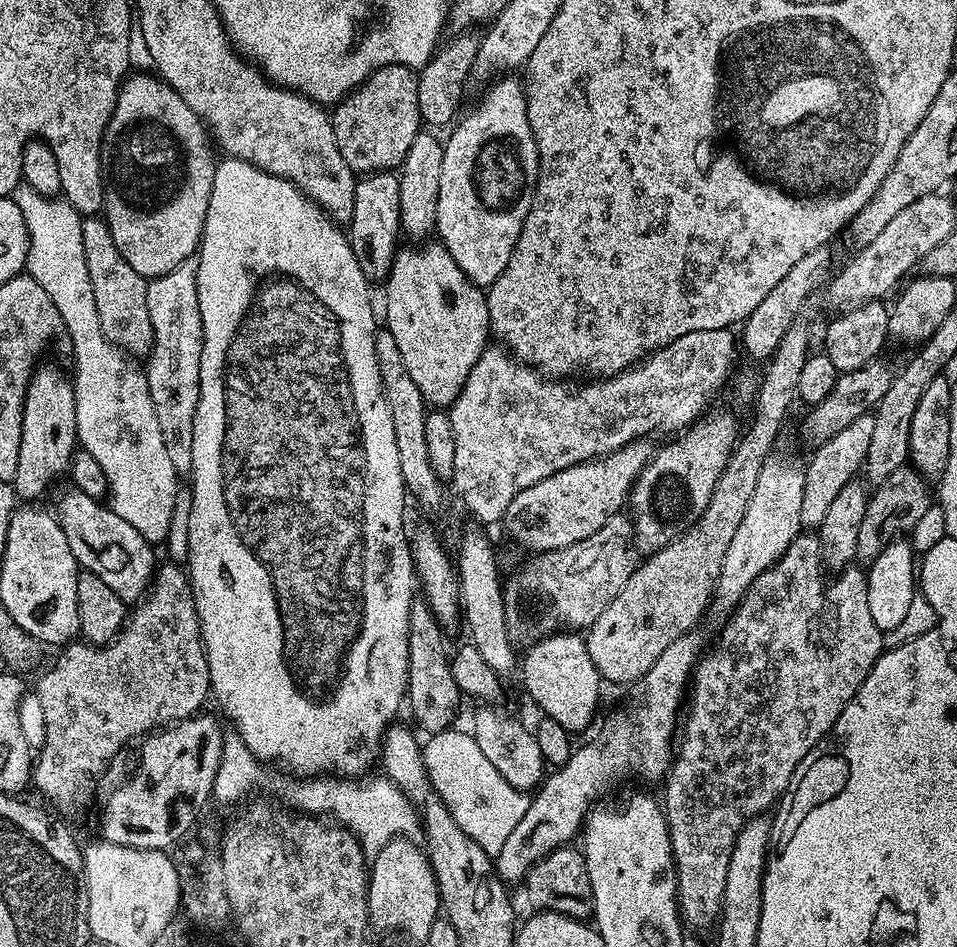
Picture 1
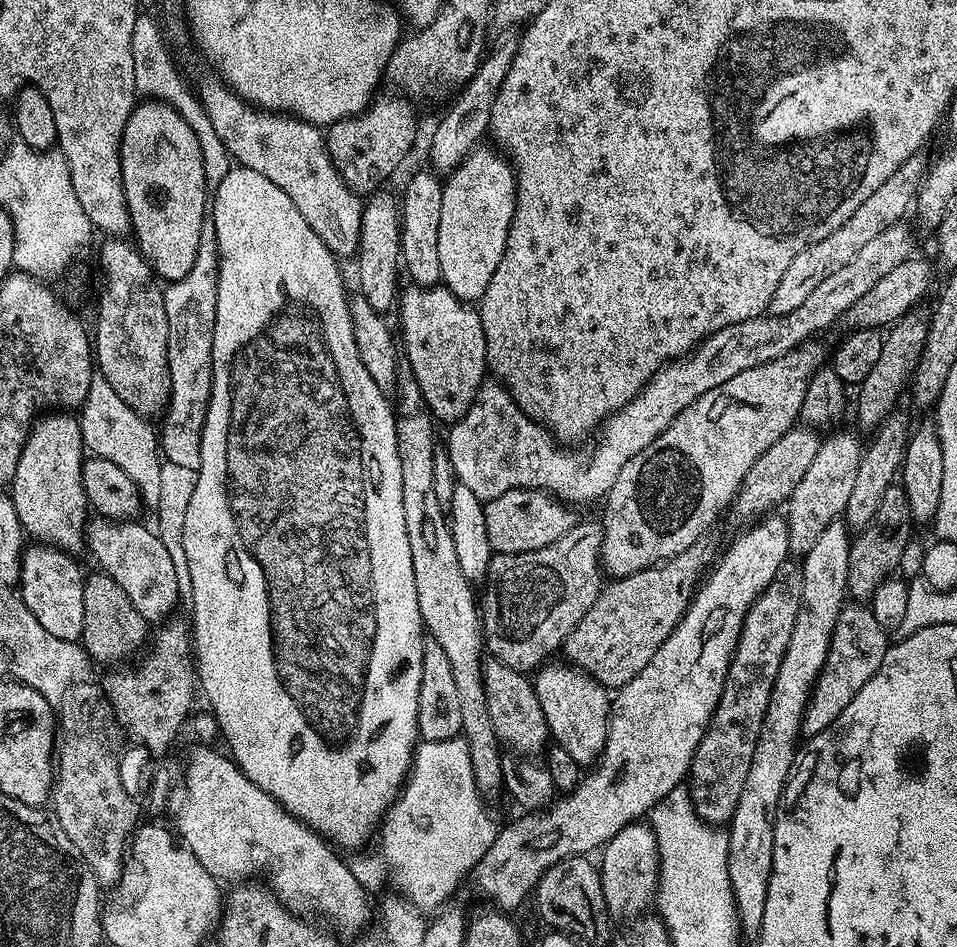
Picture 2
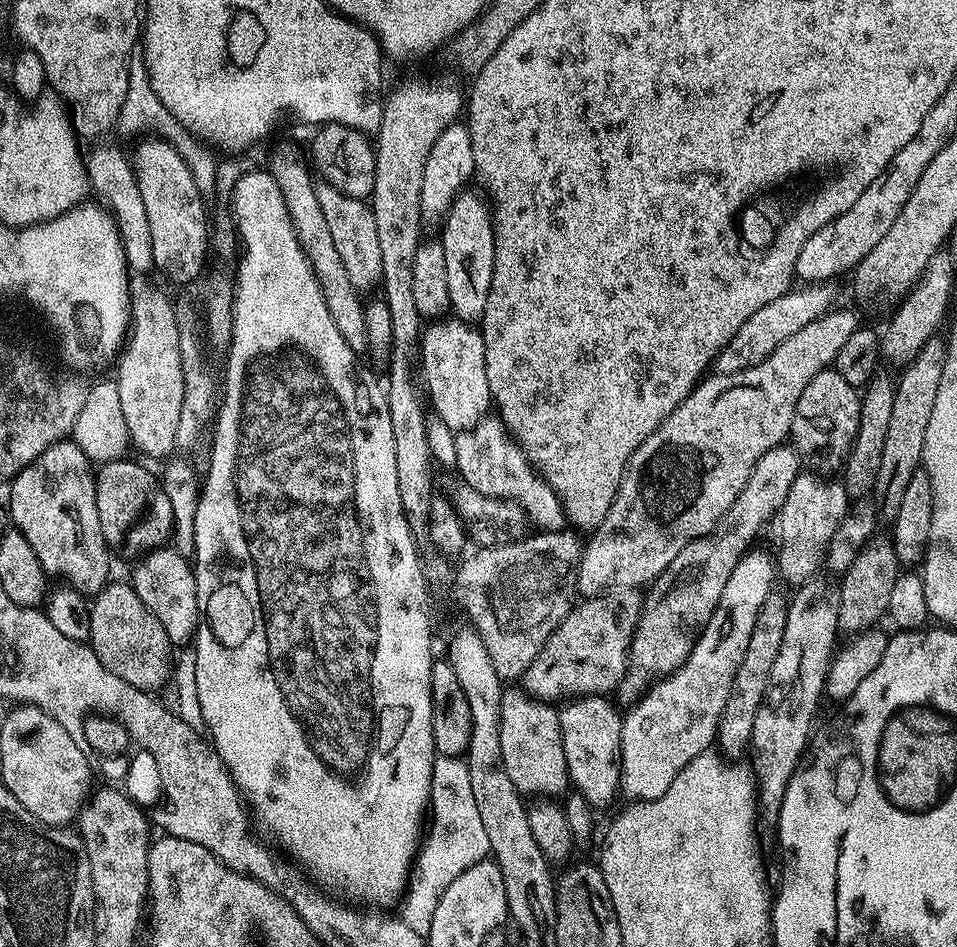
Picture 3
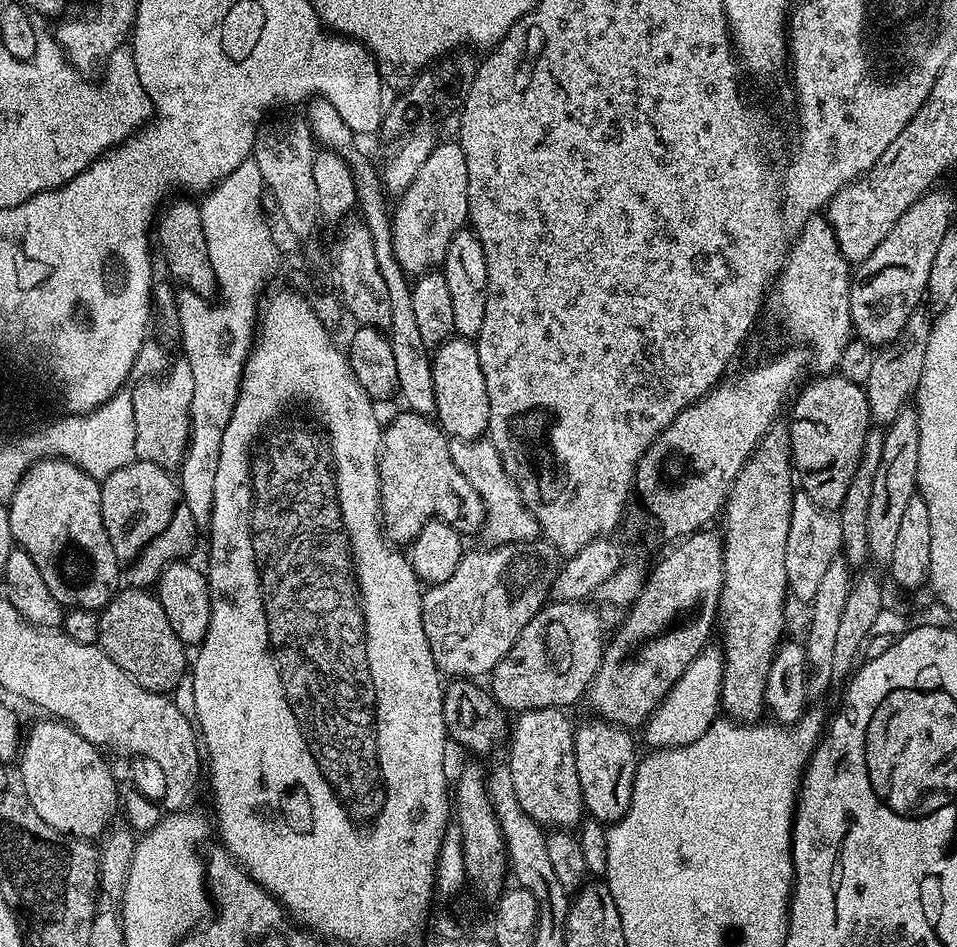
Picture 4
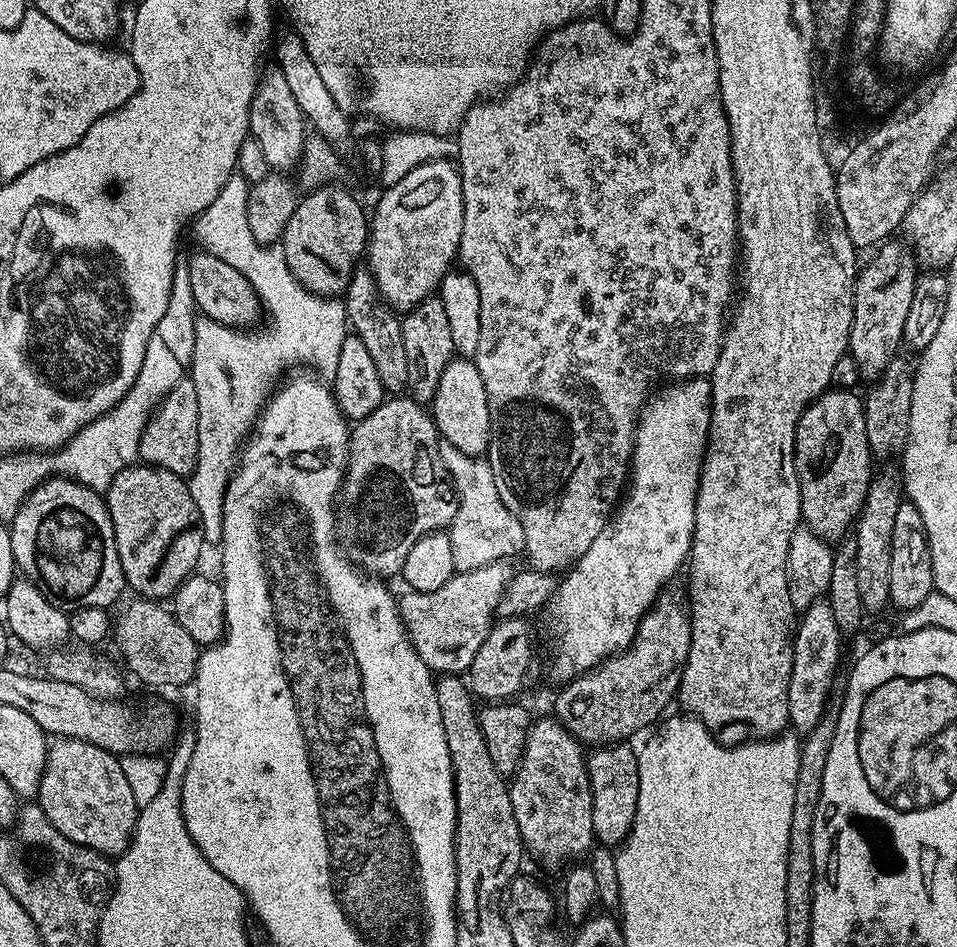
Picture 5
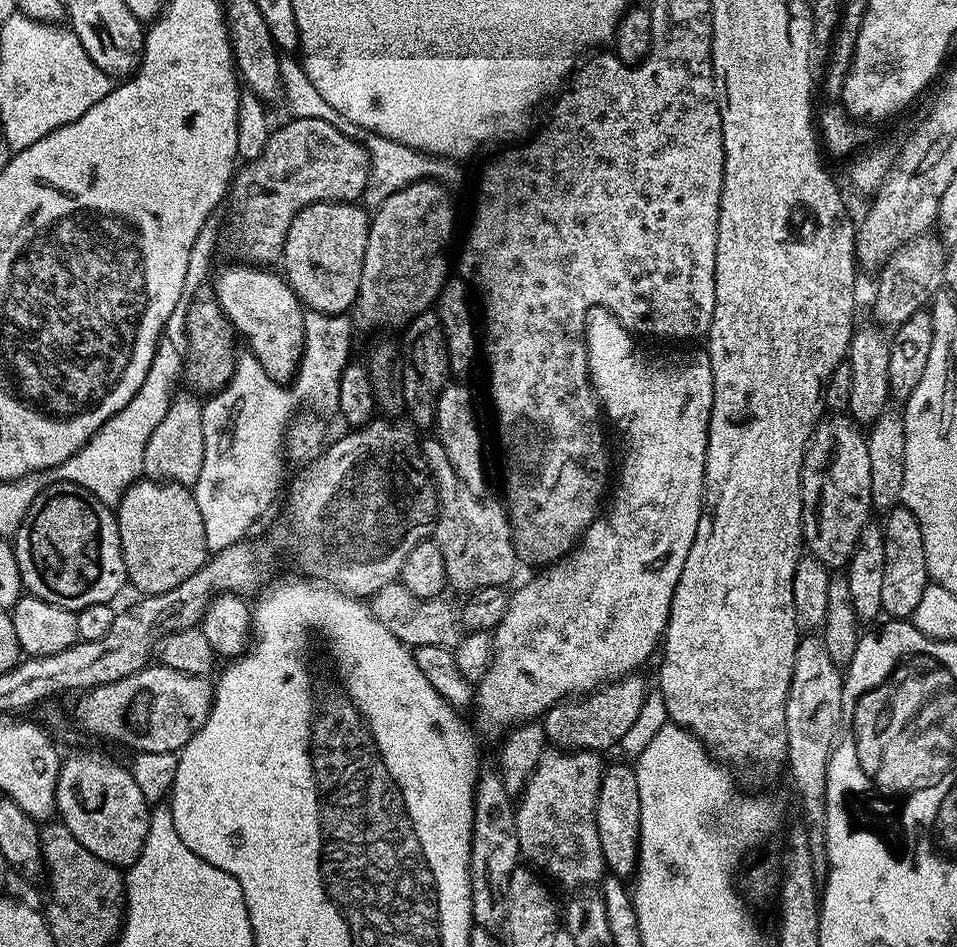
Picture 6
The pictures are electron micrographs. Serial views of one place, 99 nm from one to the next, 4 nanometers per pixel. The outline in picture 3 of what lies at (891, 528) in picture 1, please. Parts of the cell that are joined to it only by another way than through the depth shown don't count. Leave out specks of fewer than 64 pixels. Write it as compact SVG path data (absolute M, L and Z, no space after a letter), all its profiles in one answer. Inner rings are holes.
M877 534L871 536L858 550L858 558L839 577L838 591L840 605L838 606L838 629L841 633L855 634L871 629L877 622L884 620L890 606L890 594L893 593L895 579L902 571L900 559L891 539L887 535Z

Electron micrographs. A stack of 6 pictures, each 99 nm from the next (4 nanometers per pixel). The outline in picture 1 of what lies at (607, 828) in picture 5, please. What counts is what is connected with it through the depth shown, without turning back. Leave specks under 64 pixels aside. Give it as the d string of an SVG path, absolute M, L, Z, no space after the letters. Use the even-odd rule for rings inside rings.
M557 630L550 636L542 636L527 649L522 656L522 676L524 672L524 688L528 696L541 709L543 715L554 718L569 734L577 734L596 716L596 707L600 704L600 671L590 662L590 650L587 639L572 630Z

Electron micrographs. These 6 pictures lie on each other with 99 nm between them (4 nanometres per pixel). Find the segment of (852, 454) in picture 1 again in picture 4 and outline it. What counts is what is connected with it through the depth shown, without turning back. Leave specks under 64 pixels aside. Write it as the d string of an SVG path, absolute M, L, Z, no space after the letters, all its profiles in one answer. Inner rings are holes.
M802 490L792 497L790 534L786 534L786 582L794 597L811 602L826 569L842 550L842 530L839 519L831 511L815 504Z

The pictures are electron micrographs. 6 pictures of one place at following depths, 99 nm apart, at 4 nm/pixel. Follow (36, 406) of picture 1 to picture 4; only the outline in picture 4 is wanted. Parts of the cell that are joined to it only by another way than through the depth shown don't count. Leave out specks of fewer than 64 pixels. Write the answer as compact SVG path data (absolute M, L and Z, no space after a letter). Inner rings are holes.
M39 460L28 469L14 490L12 499L7 501L13 541L24 548L30 558L34 558L34 566L38 566L42 573L50 594L72 610L103 610L116 595L122 580L120 567L114 558L114 546L110 546L108 531L102 522L100 485L101 481L95 480L86 474L86 470L74 466L69 460Z

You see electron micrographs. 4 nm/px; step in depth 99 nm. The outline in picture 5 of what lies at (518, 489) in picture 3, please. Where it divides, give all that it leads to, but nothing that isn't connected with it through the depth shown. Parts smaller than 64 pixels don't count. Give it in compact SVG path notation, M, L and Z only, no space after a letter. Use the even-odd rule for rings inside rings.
M441 439L438 446L440 460L456 490L458 510L446 531L450 546L454 546L454 566L457 572L473 572L482 566L499 560L511 561L512 556L520 556L524 550L526 534L522 534L522 522L506 510L506 502L498 498L498 486L494 486L494 474L487 459L470 454L462 454L458 446Z

